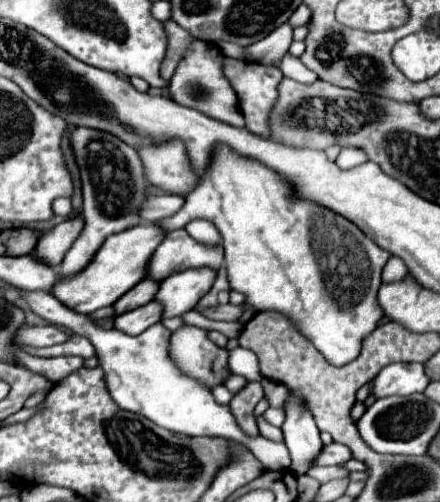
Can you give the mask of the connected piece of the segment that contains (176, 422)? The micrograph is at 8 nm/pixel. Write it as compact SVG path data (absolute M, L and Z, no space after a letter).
M23 290L21 296L25 298L27 306L37 316L45 318L51 324L67 326L73 332L77 332L77 334L81 334L81 336L91 340L91 344L97 350L99 366L105 372L107 390L109 390L113 402L121 410L145 416L153 424L157 424L157 426L161 426L165 430L171 430L175 434L185 434L185 436L221 436L221 438L237 440L237 442L245 444L255 454L255 458L259 458L263 462L263 466L267 470L287 470L289 468L291 460L289 460L289 452L287 452L285 444L275 444L275 442L263 440L261 436L257 436L257 438L243 436L243 432L239 432L239 428L235 424L235 418L229 412L229 406L217 404L213 400L209 388L205 388L193 376L189 376L185 372L179 372L179 366L169 356L171 332L161 322L157 322L155 326L147 328L139 336L129 336L129 334L123 334L123 332L119 332L115 328L113 330L97 328L87 316L75 316L75 312L71 312L67 306L59 304L59 300L55 300L47 292Z

